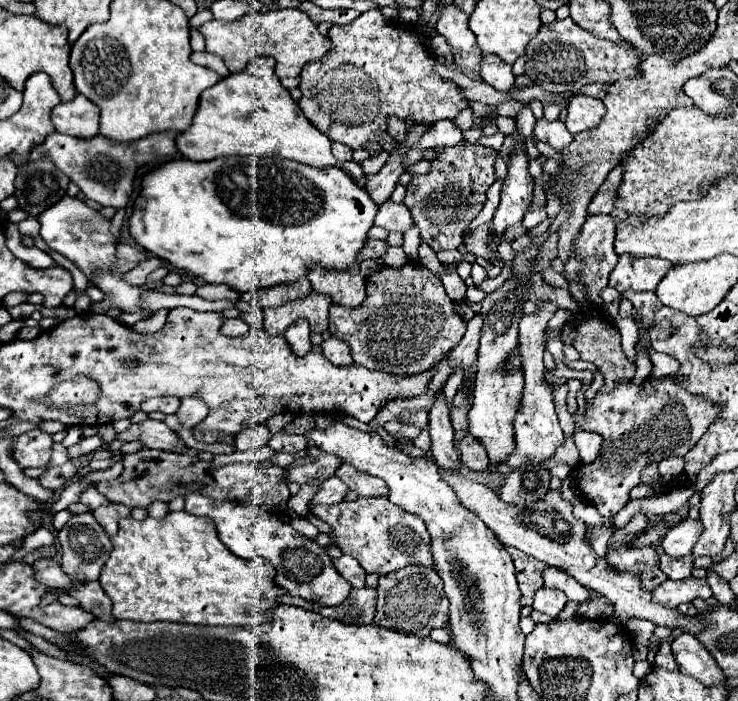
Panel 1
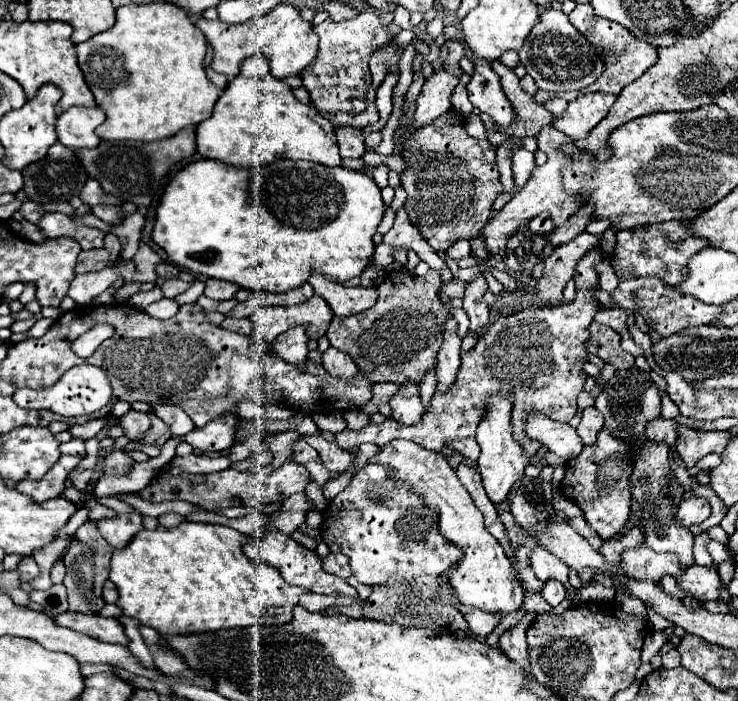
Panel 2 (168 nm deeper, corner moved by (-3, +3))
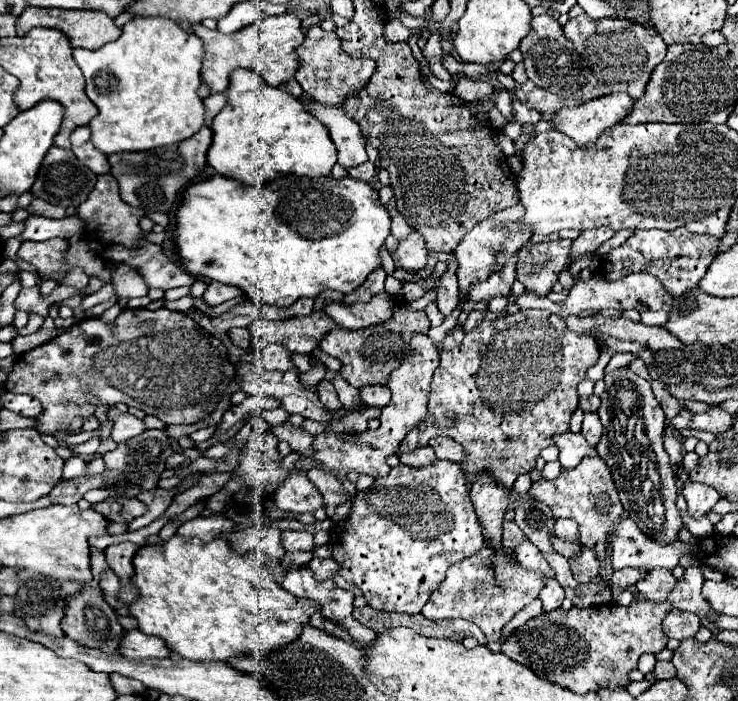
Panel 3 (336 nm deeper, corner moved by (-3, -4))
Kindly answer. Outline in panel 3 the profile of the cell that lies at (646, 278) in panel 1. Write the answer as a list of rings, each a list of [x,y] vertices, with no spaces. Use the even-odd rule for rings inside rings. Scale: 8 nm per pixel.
[[[683,227],[673,229],[673,231],[659,231],[659,229],[635,231],[621,247],[613,249],[601,261],[601,269],[607,281],[623,279],[625,275],[635,273],[635,271],[645,271],[657,277],[665,285],[665,289],[671,291],[673,297],[679,297],[685,291],[691,291],[697,287],[711,259],[715,259],[717,249],[719,249],[719,239],[711,239],[711,235],[689,233]]]

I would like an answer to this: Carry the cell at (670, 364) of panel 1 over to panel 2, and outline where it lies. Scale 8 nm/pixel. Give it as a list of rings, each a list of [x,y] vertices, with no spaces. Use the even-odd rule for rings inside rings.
[[[659,391],[659,394],[661,396],[661,416],[665,419],[673,419],[680,415],[679,409],[668,394],[662,391]]]

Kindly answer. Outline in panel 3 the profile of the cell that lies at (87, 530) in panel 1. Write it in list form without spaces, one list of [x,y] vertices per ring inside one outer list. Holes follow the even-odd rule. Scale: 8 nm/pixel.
[[[91,547],[91,573],[93,573],[93,579],[87,581],[81,587],[81,591],[77,591],[77,593],[73,593],[73,595],[69,595],[65,599],[65,617],[61,619],[61,629],[63,629],[63,633],[67,637],[75,639],[79,645],[97,647],[97,649],[101,649],[105,653],[117,653],[123,629],[117,623],[115,611],[103,601],[101,591],[99,591],[99,577],[107,569],[109,569],[109,565],[105,561],[103,551],[99,551],[97,547]]]

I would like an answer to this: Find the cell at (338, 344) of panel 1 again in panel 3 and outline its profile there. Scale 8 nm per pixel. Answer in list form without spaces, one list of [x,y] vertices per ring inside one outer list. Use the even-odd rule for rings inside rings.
[[[339,373],[335,375],[335,379],[331,383],[333,383],[333,387],[335,387],[337,395],[339,395],[339,401],[343,403],[345,409],[353,409],[353,407],[361,407],[363,405],[361,399],[359,399],[359,389],[351,387]]]

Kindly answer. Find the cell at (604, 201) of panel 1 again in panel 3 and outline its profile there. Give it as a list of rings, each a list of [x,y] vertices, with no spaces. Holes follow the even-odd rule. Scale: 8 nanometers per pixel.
[[[558,239],[539,245],[529,243],[525,259],[521,259],[521,253],[517,253],[517,277],[525,289],[537,295],[547,295],[551,285],[557,281],[557,275],[571,263],[571,246],[572,240]]]

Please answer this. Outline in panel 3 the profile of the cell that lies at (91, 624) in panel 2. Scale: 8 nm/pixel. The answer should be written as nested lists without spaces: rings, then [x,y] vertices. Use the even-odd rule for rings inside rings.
[[[127,631],[123,635],[123,647],[119,647],[119,653],[129,659],[147,659],[147,657],[169,657],[169,649],[163,643],[163,639],[145,635],[141,631]]]

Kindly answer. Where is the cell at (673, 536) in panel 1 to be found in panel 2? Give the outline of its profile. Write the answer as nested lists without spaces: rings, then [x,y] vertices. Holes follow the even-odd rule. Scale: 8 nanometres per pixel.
[[[693,496],[693,498],[687,498],[687,500],[681,500],[679,504],[679,512],[677,512],[677,520],[679,524],[683,526],[693,526],[693,524],[699,524],[703,520],[707,520],[711,514],[711,506],[705,498],[699,498],[699,496]]]

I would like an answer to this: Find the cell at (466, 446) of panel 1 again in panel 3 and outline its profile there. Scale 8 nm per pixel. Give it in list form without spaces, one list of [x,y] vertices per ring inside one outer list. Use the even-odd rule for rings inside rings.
[[[435,437],[429,443],[435,449],[435,455],[439,459],[447,459],[453,463],[463,463],[467,459],[467,453],[463,451],[463,447],[459,447],[459,443],[455,443],[453,439],[447,437]]]

